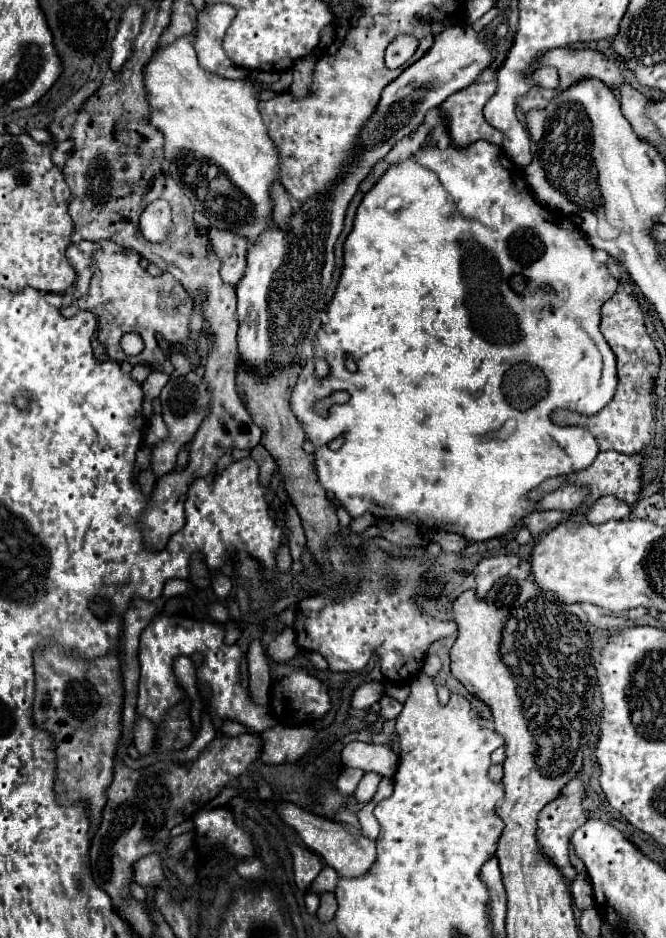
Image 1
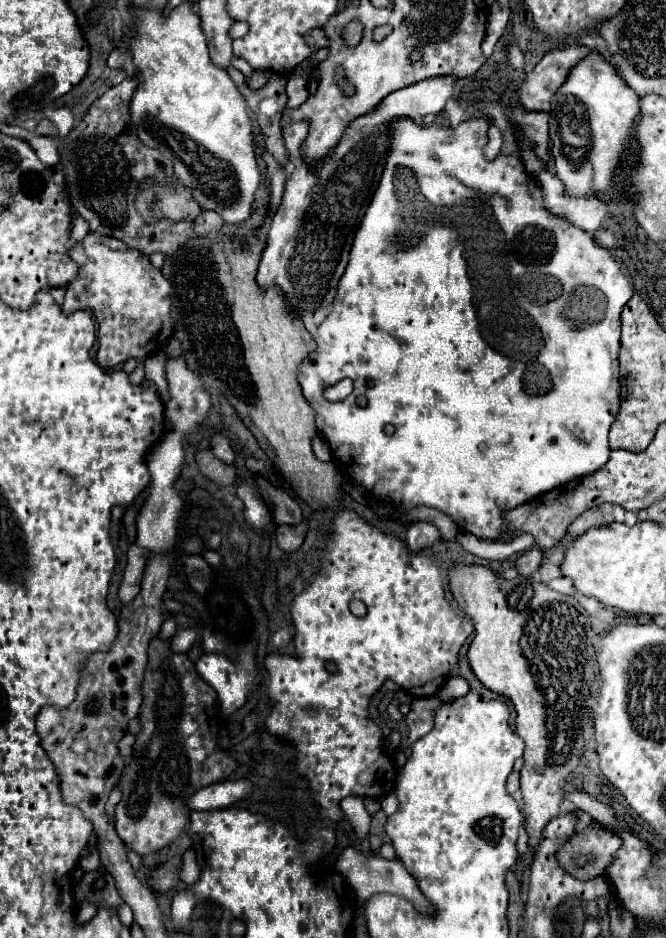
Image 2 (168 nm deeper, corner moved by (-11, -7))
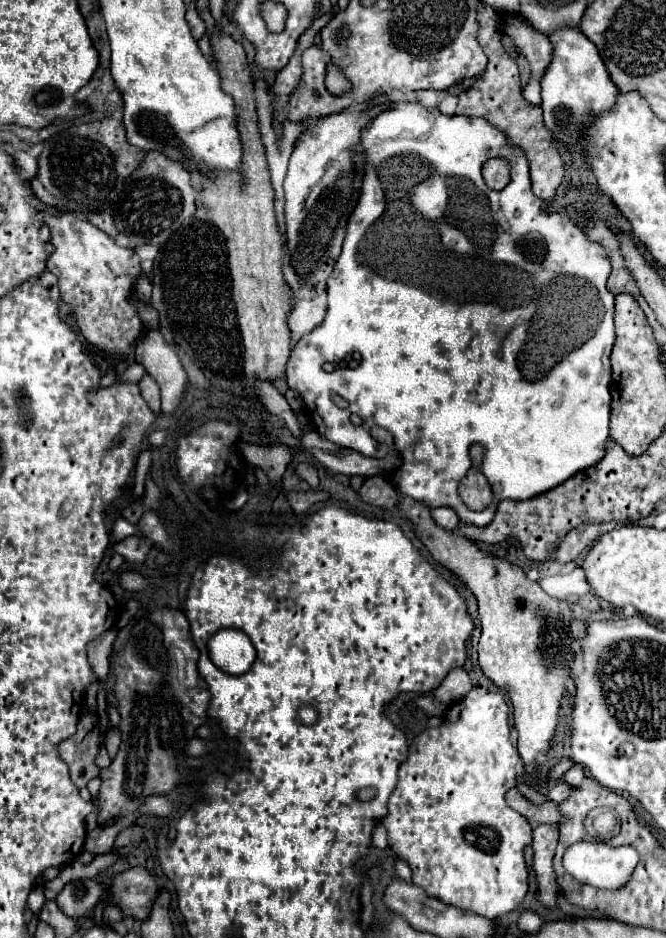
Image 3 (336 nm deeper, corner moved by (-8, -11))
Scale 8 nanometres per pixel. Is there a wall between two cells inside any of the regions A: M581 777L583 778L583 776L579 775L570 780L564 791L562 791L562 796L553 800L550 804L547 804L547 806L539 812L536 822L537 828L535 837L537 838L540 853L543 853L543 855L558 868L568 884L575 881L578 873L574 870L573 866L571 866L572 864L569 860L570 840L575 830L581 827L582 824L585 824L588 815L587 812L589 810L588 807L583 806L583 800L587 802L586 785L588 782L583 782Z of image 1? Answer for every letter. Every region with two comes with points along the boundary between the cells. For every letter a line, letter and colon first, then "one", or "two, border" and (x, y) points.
A: one

